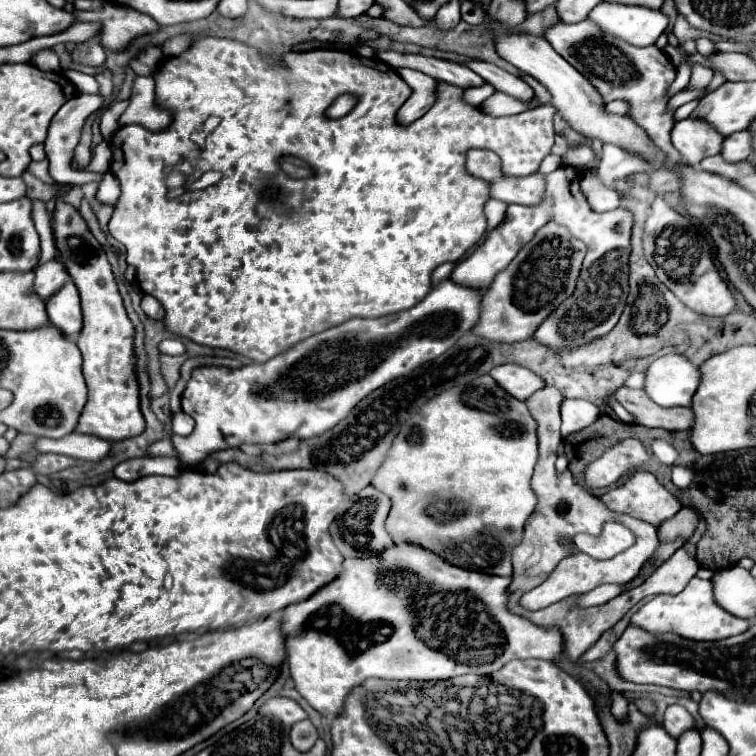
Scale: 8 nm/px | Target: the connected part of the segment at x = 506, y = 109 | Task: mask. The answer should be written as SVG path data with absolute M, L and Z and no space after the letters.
M494 91L482 105L480 105L480 111L484 113L490 113L494 117L502 117L502 115L514 115L514 113L522 113L530 107L536 107L538 105L538 99L534 97L530 103L522 103L506 93L500 93L500 91Z

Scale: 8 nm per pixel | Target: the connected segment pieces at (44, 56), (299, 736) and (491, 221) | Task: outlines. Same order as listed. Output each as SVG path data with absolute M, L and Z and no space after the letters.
M44 49L44 51L36 53L36 55L32 57L32 63L34 63L36 67L40 67L42 71L60 71L58 57L56 57L54 51L50 51L50 49Z
M304 719L292 725L290 741L298 751L308 751L316 743L316 739L318 739L318 731L310 719Z
M488 199L486 205L484 205L484 213L486 213L486 219L488 219L488 231L492 231L506 215L506 203L504 201L498 201L498 199Z

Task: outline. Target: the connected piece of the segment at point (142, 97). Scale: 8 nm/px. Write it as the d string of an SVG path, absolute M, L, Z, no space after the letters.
M136 77L126 111L120 115L120 125L140 123L150 131L160 131L170 123L170 113L154 103L154 79Z

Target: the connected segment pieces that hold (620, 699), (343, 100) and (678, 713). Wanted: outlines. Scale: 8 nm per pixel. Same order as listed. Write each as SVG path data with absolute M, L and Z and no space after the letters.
M611 691L612 692L612 705L611 712L616 717L618 721L626 721L628 712L628 700L624 694Z
M340 95L334 105L328 109L328 117L340 117L350 111L350 95Z
M668 705L664 711L664 727L672 737L678 737L686 729L694 727L694 719L682 705Z

